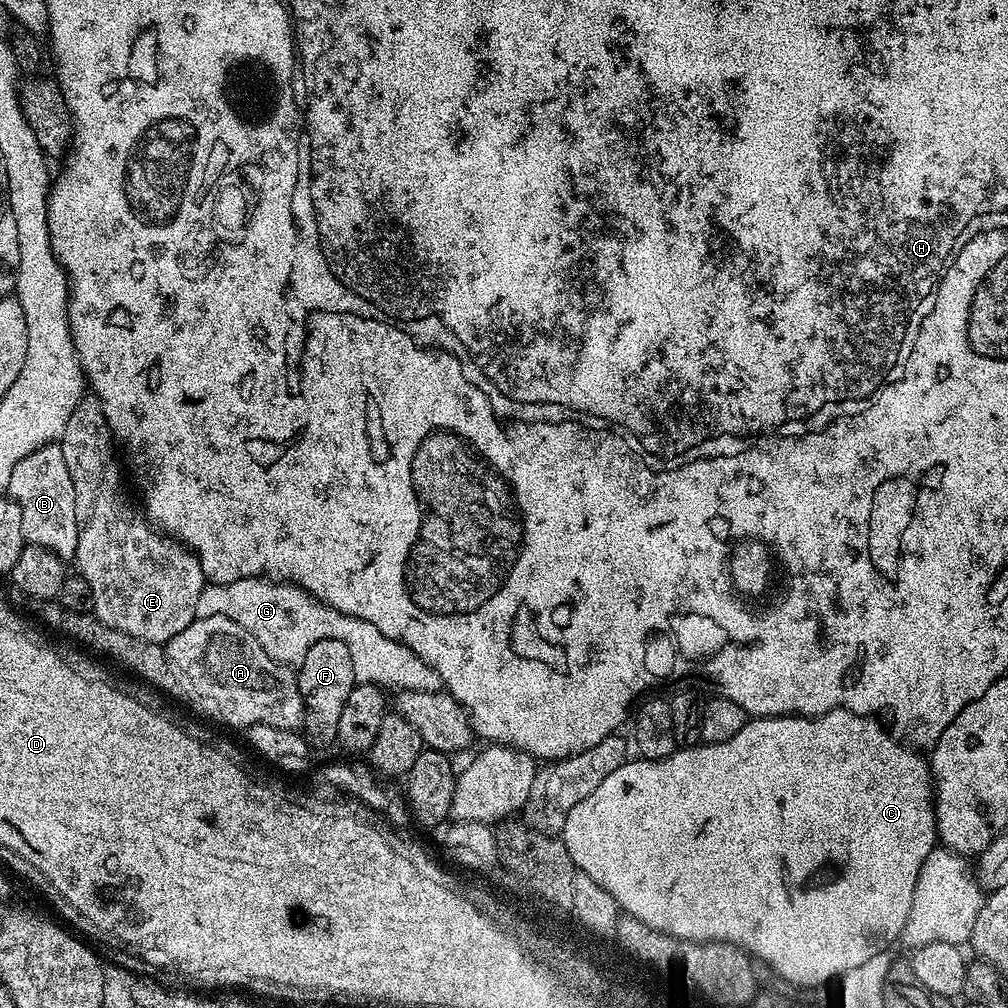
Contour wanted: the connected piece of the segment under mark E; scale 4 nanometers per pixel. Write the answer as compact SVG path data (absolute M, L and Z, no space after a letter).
M91 394L85 395L76 403L74 410L70 414L70 422L66 422L66 430L61 434L58 443L62 450L62 458L66 458L66 466L70 469L70 482L74 482L74 514L78 522L78 546L76 547L74 564L80 567L80 576L88 583L88 592L92 595L91 611L106 626L121 631L122 634L130 634L133 638L161 646L167 644L170 638L174 638L174 634L182 634L182 630L186 630L186 626L190 626L190 622L198 619L196 614L198 598L202 598L202 590L206 587L206 577L198 558L194 552L185 548L180 541L157 531L150 523L149 517L145 516L137 505L136 508L132 505L132 500L128 497L127 490L124 489L125 473L122 471L122 464L118 459L118 448L112 438L112 428L106 422L106 414L102 410L100 401L95 396Z

